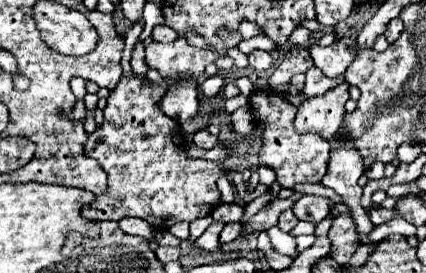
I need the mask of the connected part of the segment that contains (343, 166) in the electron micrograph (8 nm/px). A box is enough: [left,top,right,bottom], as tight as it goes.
[321,137,375,235]

